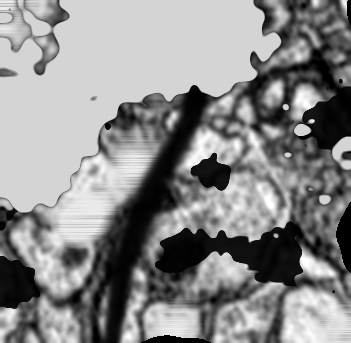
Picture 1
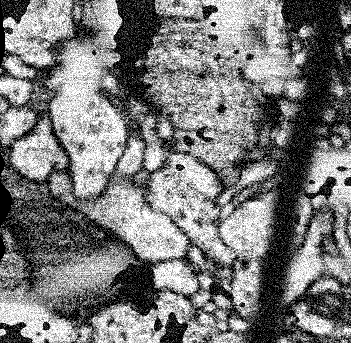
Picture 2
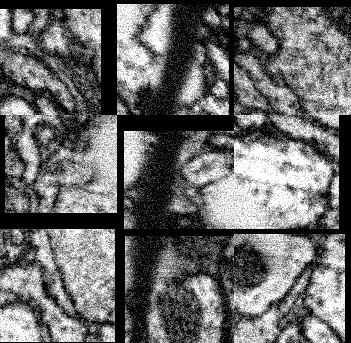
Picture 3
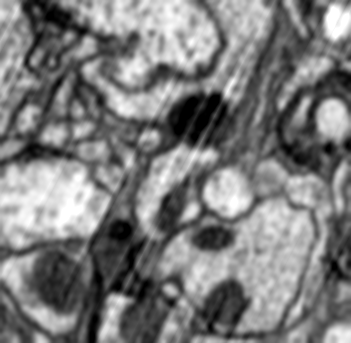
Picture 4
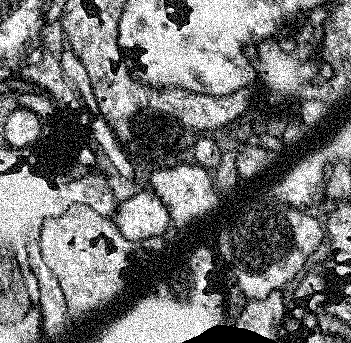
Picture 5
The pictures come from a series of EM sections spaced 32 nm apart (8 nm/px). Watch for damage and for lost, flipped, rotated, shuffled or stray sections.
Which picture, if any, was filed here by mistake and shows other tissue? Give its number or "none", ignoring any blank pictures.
2

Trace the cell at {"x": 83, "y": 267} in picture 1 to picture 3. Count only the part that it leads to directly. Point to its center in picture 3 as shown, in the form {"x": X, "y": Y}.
{"x": 252, "y": 286}

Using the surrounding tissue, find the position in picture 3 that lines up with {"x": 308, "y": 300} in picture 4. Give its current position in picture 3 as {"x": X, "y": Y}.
{"x": 51, "y": 290}

